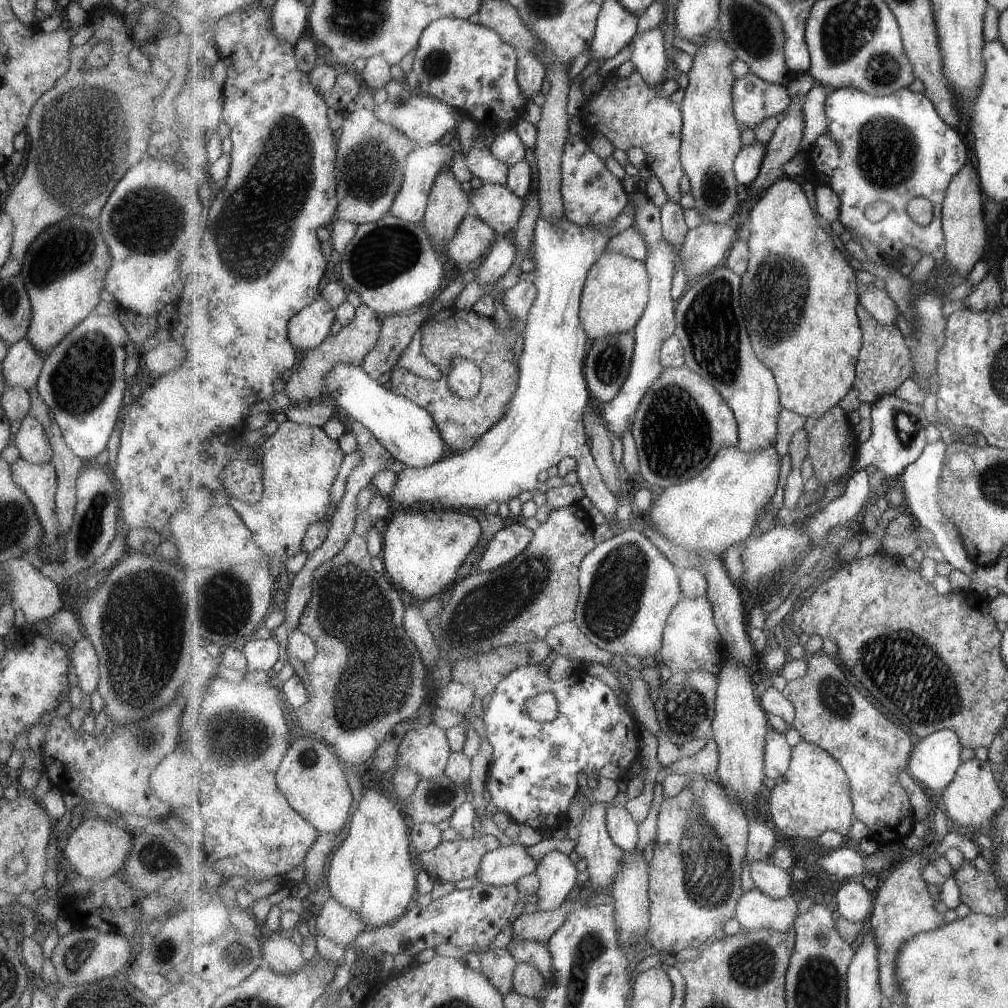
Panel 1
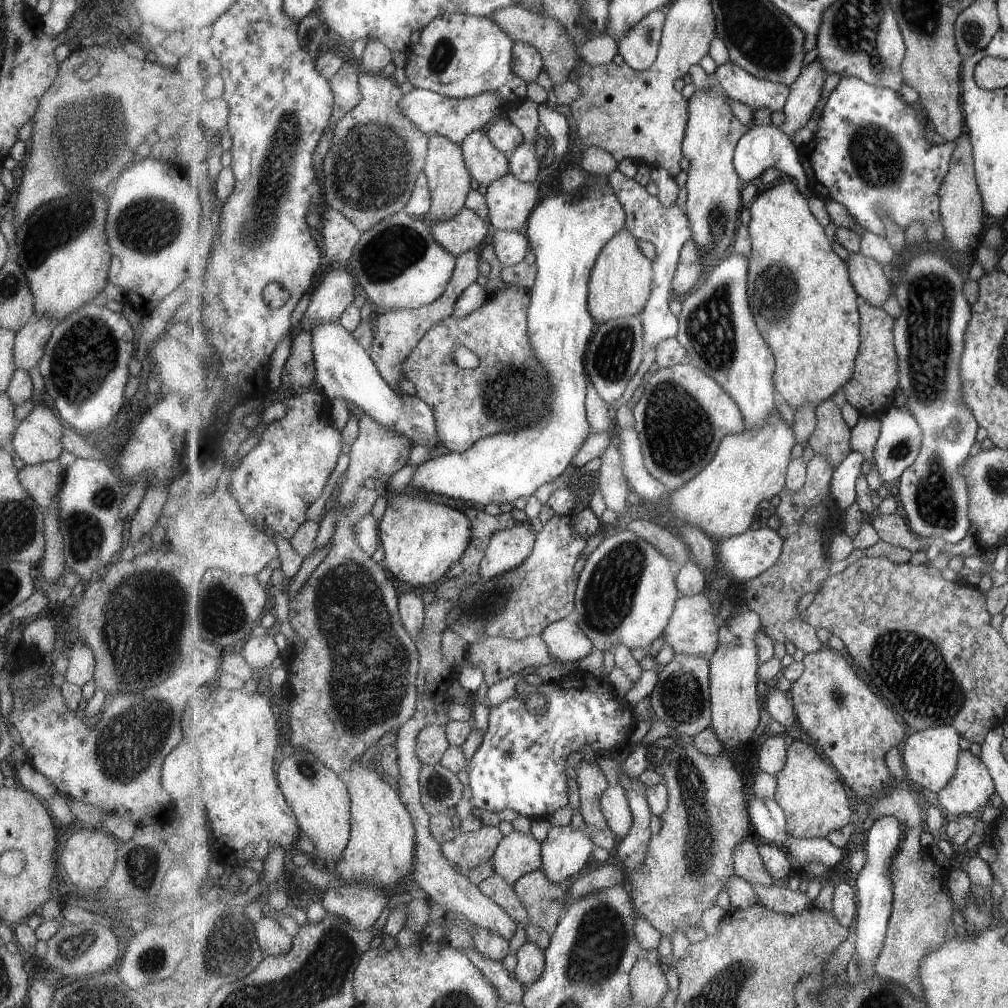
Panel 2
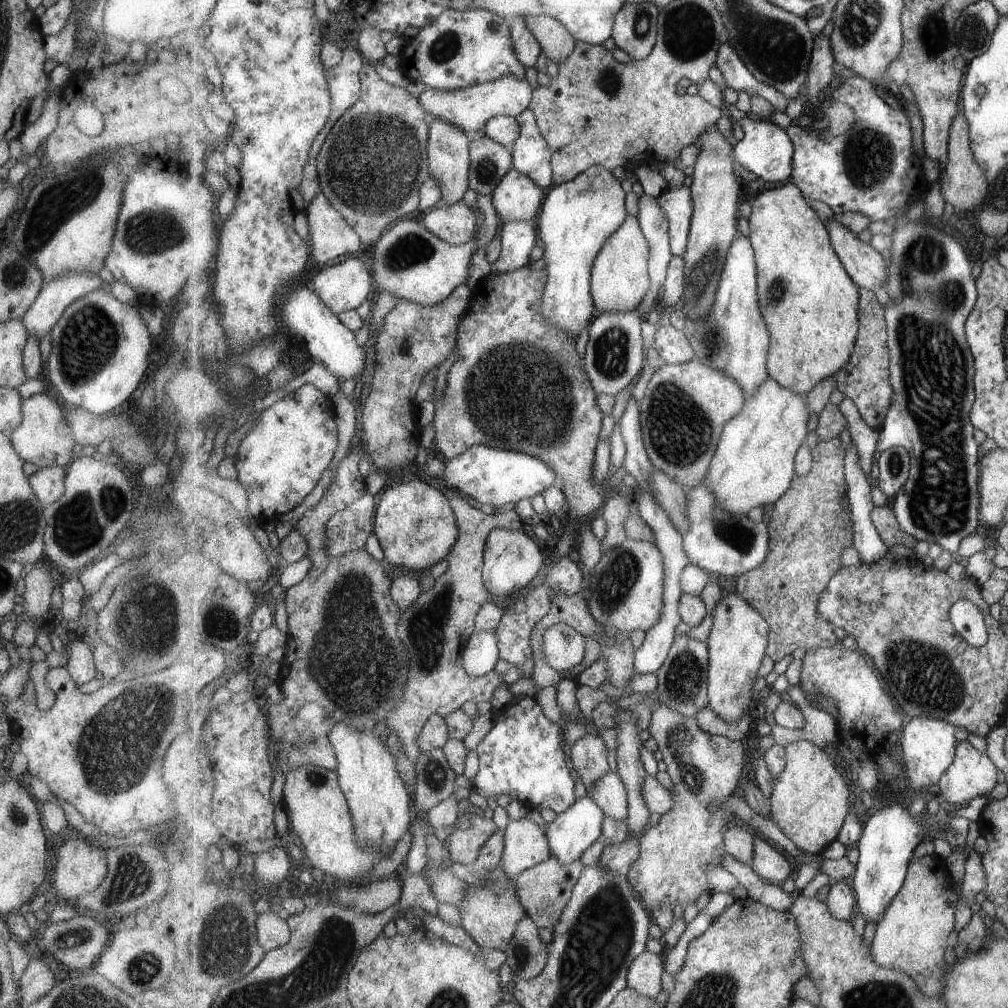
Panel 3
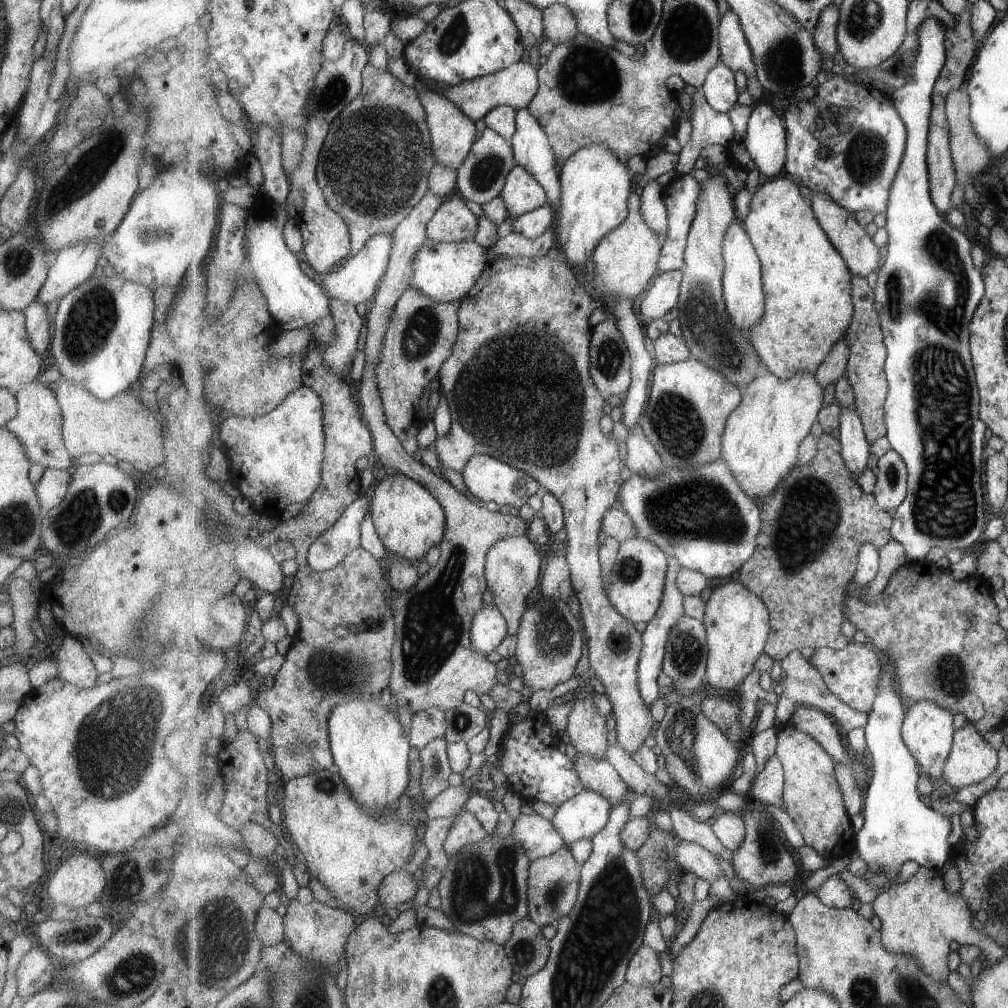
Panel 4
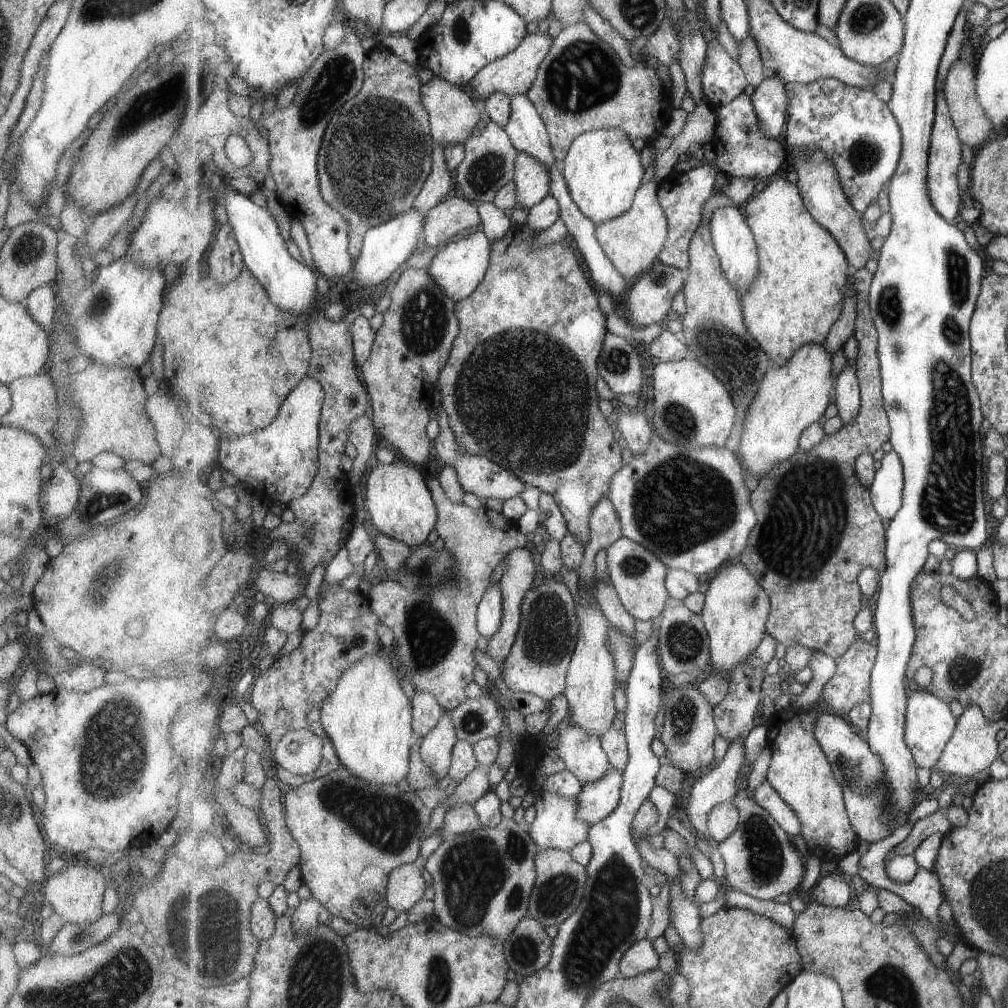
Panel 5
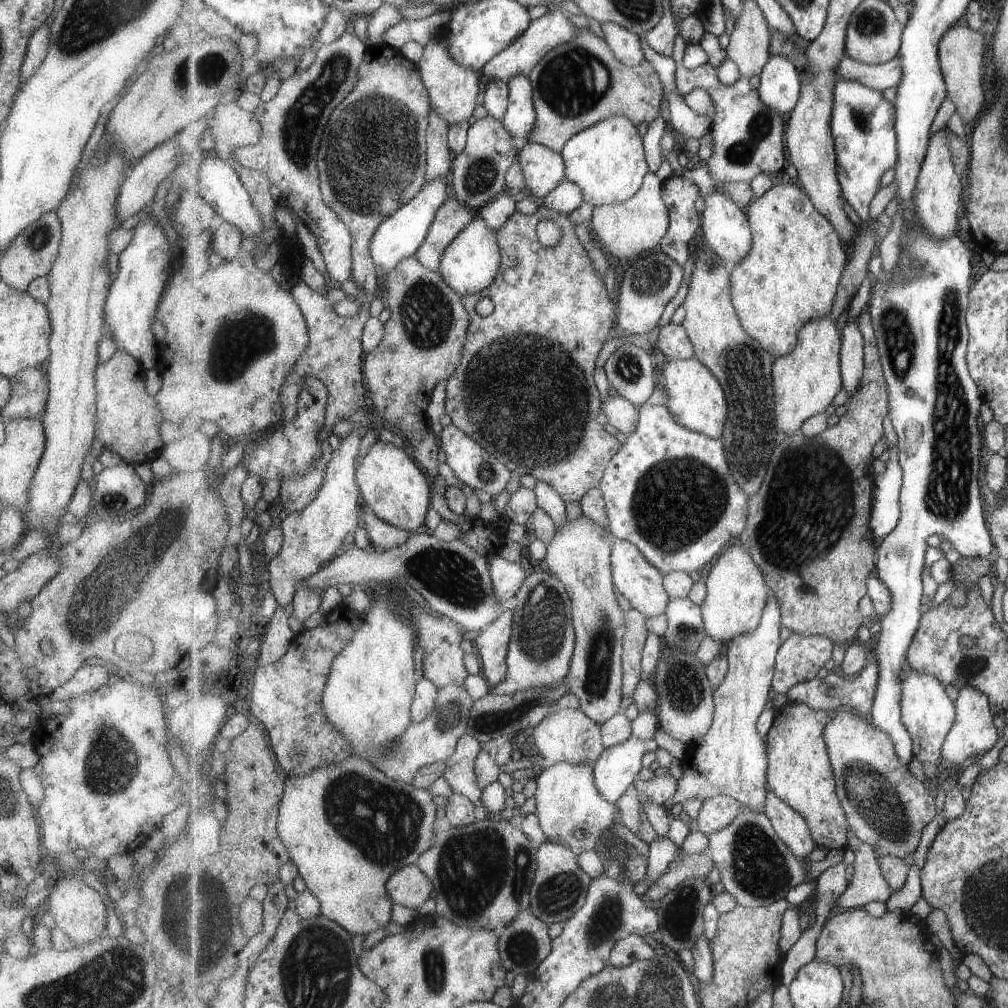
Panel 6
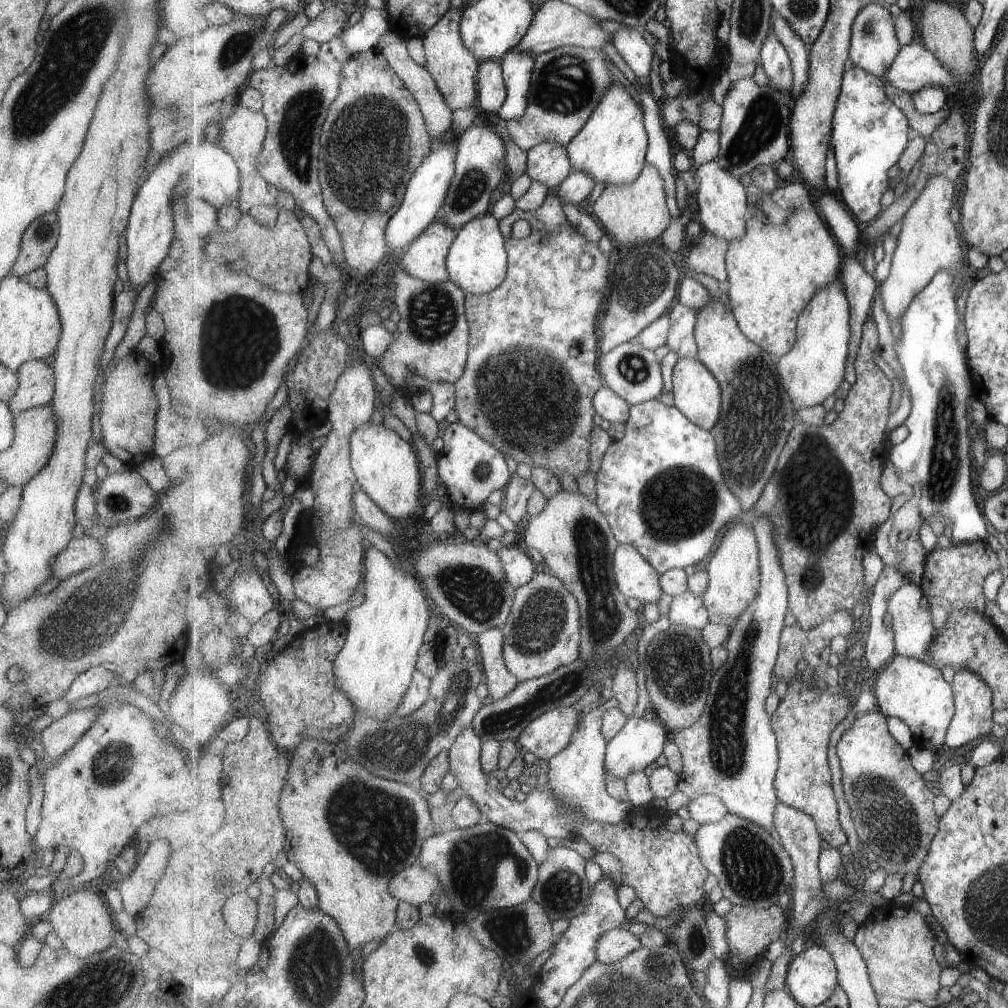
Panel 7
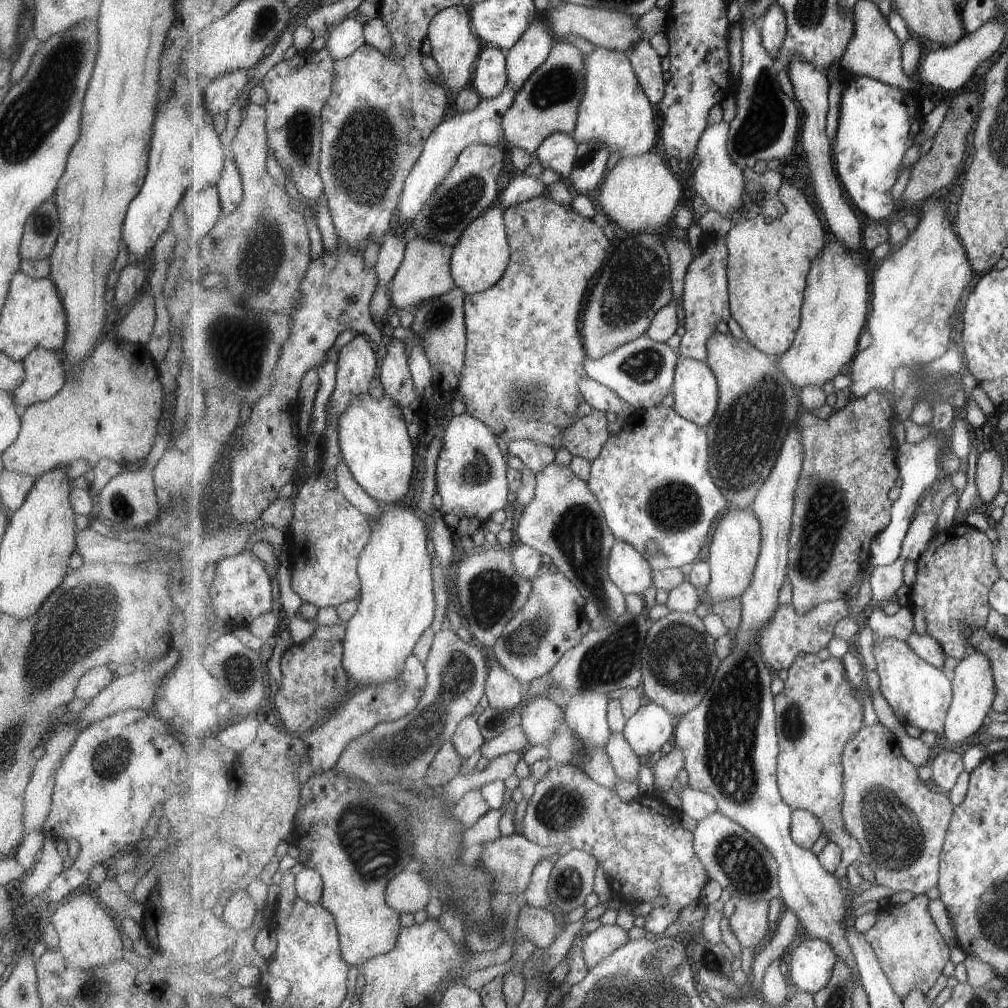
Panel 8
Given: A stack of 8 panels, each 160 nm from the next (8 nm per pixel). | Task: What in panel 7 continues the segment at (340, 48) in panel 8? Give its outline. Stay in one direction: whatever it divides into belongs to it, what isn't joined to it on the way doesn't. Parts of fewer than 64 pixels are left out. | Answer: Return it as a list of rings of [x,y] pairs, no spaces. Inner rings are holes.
[[[369,5],[357,24],[348,24],[338,36],[351,55],[376,49],[381,36],[390,30],[389,12],[380,5]]]

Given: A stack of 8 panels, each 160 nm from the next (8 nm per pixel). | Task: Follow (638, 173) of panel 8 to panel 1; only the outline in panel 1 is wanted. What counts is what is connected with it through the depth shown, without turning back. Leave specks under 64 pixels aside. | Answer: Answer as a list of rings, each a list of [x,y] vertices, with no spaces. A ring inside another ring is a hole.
[[[618,252],[603,253],[588,272],[581,301],[581,320],[591,341],[633,331],[644,316],[649,299],[650,274],[646,261],[632,259]]]

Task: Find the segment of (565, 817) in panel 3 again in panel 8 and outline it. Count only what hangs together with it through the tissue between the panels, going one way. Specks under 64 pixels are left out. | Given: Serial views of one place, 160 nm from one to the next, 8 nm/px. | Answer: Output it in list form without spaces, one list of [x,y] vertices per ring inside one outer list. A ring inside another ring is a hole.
[[[657,703],[642,706],[627,722],[623,732],[627,742],[633,747],[637,756],[651,756],[656,758],[657,753],[665,746],[671,743],[676,731],[678,720],[661,705]]]

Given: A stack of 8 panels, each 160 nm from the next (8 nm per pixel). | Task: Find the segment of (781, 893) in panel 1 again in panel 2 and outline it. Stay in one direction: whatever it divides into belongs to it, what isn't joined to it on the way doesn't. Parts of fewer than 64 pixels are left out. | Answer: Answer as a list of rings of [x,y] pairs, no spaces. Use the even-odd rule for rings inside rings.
[[[749,838],[737,846],[734,861],[736,862],[736,875],[747,882],[766,887],[778,884],[766,867],[759,847]]]

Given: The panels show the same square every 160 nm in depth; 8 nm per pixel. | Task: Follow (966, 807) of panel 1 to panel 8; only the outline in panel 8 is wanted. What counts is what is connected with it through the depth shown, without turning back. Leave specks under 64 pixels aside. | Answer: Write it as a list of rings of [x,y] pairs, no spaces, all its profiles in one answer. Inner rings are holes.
[[[975,651],[964,658],[956,666],[954,677],[954,701],[948,712],[944,738],[949,744],[963,742],[965,738],[983,732],[983,722],[987,716],[993,716],[992,708],[995,700],[995,679],[993,678],[993,665],[985,654]]]

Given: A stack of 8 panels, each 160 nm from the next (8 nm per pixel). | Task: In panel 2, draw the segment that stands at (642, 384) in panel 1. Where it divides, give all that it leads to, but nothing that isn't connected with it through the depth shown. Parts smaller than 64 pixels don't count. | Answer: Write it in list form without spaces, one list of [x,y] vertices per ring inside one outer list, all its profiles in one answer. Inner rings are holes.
[[[615,169],[609,174],[609,181],[616,190],[621,204],[626,208],[626,229],[636,236],[639,241],[649,241],[655,245],[657,254],[653,258],[654,281],[652,293],[647,306],[642,310],[644,322],[644,344],[647,350],[657,350],[660,342],[676,337],[680,322],[672,311],[670,302],[675,296],[673,279],[680,261],[684,244],[693,236],[687,212],[679,206],[667,207],[657,196],[653,196],[647,186],[641,186],[637,180],[626,178],[621,170]]]

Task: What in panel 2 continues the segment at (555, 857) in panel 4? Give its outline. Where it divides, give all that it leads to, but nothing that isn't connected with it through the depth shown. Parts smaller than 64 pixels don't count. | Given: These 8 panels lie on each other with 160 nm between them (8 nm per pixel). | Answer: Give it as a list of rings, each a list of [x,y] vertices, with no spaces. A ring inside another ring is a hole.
[[[539,869],[521,877],[513,887],[528,910],[528,924],[553,930],[565,914],[572,885],[573,880],[554,883]]]

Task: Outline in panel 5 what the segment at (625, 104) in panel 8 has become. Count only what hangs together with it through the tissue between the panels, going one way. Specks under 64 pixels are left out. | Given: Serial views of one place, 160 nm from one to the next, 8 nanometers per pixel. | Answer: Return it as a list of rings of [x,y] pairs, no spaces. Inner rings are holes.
[[[609,128],[589,131],[577,136],[571,145],[567,158],[564,160],[564,175],[566,176],[569,190],[577,206],[591,218],[595,224],[603,224],[631,210],[636,192],[644,183],[646,170],[641,164],[641,150],[633,148],[633,140],[623,128]]]

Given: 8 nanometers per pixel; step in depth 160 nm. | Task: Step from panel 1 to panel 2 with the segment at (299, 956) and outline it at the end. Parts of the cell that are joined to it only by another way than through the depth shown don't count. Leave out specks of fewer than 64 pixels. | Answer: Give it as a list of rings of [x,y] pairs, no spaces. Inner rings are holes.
[[[260,918],[256,923],[256,935],[265,957],[287,955],[294,945],[294,938],[285,932],[278,919]]]

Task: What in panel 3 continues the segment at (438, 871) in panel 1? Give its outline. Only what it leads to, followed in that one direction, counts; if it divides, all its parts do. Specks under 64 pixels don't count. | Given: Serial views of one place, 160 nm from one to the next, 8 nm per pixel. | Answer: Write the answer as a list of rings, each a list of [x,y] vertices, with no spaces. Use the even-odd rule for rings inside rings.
[[[482,813],[476,814],[474,818],[464,817],[462,823],[457,825],[457,830],[446,840],[453,862],[472,867],[480,856],[481,848],[495,832],[497,824]]]

